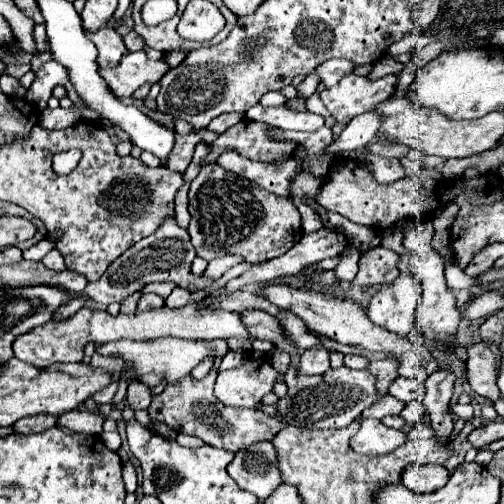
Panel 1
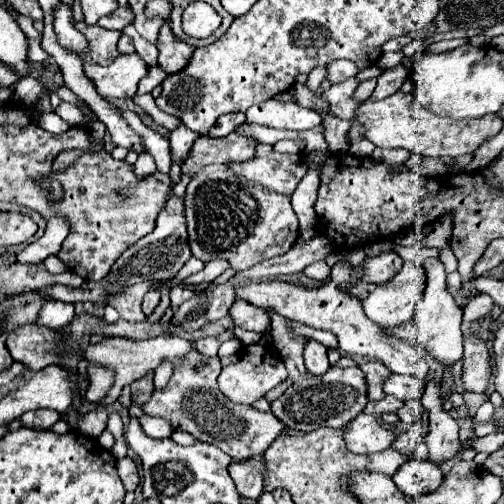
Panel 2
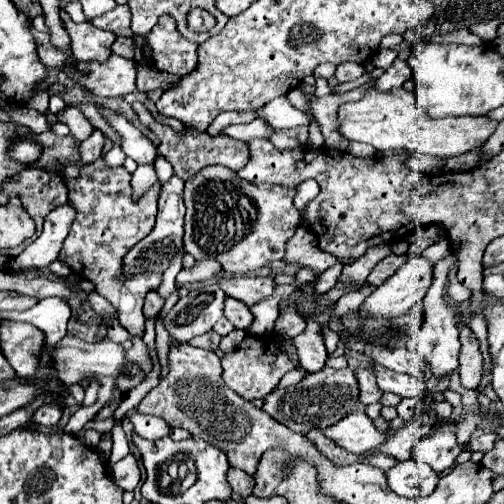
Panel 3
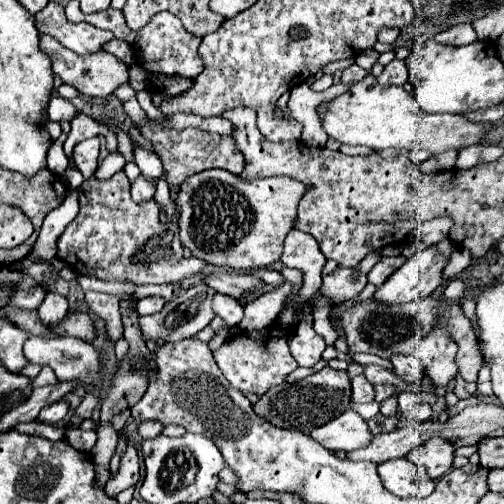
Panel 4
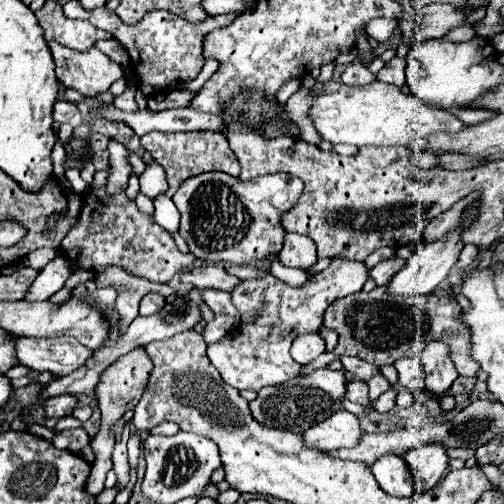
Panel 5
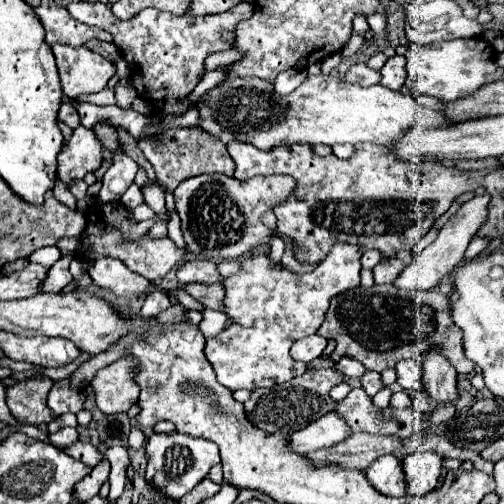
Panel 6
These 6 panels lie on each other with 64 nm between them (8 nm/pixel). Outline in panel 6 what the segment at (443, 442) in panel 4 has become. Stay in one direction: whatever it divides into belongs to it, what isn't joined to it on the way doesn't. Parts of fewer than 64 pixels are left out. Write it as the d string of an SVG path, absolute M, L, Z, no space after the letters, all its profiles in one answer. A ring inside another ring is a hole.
M416 452L402 460L406 478L408 478L408 492L412 496L424 496L432 488L436 488L440 472L442 472L442 460L436 462L434 452Z

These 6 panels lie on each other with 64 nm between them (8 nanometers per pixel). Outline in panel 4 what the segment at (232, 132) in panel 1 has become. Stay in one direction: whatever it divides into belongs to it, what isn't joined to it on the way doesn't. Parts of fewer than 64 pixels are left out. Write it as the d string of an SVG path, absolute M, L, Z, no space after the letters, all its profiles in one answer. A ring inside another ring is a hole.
M132 98L128 102L124 102L124 110L128 112L128 116L138 122L142 126L142 134L152 140L154 144L154 152L158 154L158 158L164 164L164 170L168 172L168 184L170 186L180 186L188 176L198 174L202 170L208 168L224 168L232 174L238 174L244 170L244 154L236 148L234 140L230 136L220 136L214 132L204 132L198 128L184 128L184 130L168 130L162 128L158 124L152 124L150 118L146 116L146 112L140 108L138 100Z

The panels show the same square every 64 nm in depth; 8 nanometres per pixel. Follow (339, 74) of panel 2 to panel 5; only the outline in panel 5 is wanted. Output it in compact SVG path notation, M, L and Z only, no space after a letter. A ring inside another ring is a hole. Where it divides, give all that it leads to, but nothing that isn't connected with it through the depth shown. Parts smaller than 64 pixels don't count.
M350 64L346 72L342 74L342 84L370 84L374 82L376 76L362 64Z

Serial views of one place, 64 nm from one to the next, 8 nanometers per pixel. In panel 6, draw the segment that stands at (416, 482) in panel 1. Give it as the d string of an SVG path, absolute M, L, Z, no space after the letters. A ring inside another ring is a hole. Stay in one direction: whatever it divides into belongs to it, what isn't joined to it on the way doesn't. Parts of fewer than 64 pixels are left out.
M380 456L368 470L364 470L370 484L378 488L378 492L386 496L406 496L408 494L408 482L404 480L404 468L402 462L392 456Z

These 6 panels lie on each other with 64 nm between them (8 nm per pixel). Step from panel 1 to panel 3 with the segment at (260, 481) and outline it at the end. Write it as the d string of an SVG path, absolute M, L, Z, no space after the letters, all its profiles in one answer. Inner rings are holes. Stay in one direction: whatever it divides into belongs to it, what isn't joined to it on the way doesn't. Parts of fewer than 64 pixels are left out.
M230 468L230 470L228 470L228 482L232 484L232 490L234 490L236 494L240 494L242 498L252 496L252 490L254 490L254 486L256 486L256 480L254 480L250 474L242 472L240 468Z

